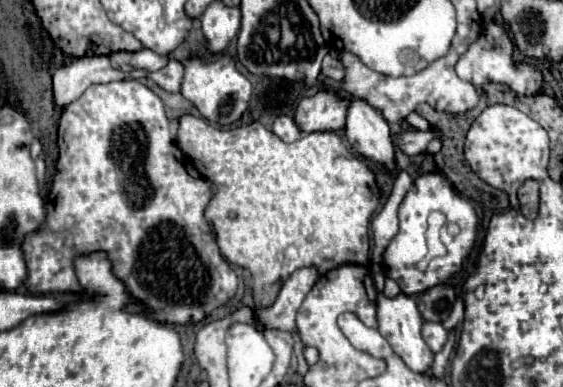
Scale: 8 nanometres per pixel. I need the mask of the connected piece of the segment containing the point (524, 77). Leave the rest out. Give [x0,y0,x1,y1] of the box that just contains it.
[457,22,543,96]

